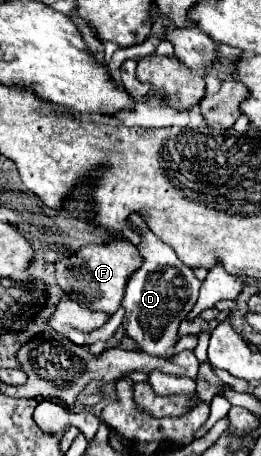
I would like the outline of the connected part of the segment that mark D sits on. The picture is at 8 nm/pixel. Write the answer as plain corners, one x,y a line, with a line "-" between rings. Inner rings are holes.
130,216
132,226
140,228
140,254
144,258
142,266
132,274
132,280
128,280
126,294
122,300
124,306
124,334
134,340
136,352
146,352
156,358
172,358
174,346
178,342
178,326
186,318
186,314
196,304
196,296
200,290
200,280
194,276
192,268
180,264
174,250
164,244
162,240
156,240
152,232
148,232
148,226
140,220
140,216

